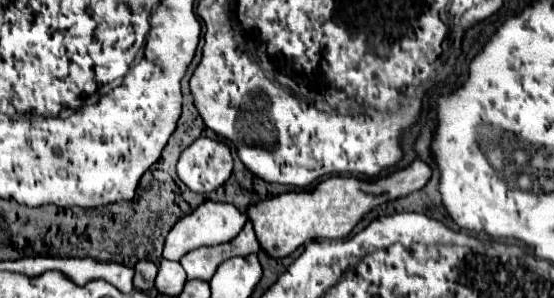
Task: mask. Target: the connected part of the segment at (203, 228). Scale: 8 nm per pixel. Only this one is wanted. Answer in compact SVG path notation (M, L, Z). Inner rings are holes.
M203 202L199 208L195 208L187 216L183 216L171 228L171 232L167 234L167 240L165 240L163 258L167 258L167 260L181 260L187 252L191 252L195 248L215 246L215 244L229 242L231 238L235 238L243 230L245 222L247 222L247 216L243 212L239 212L233 204L225 204L225 202Z

